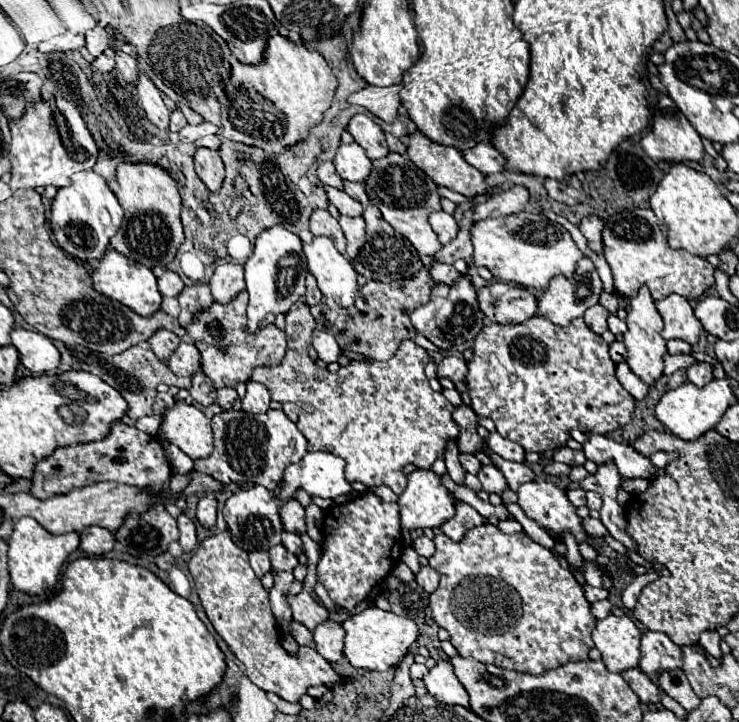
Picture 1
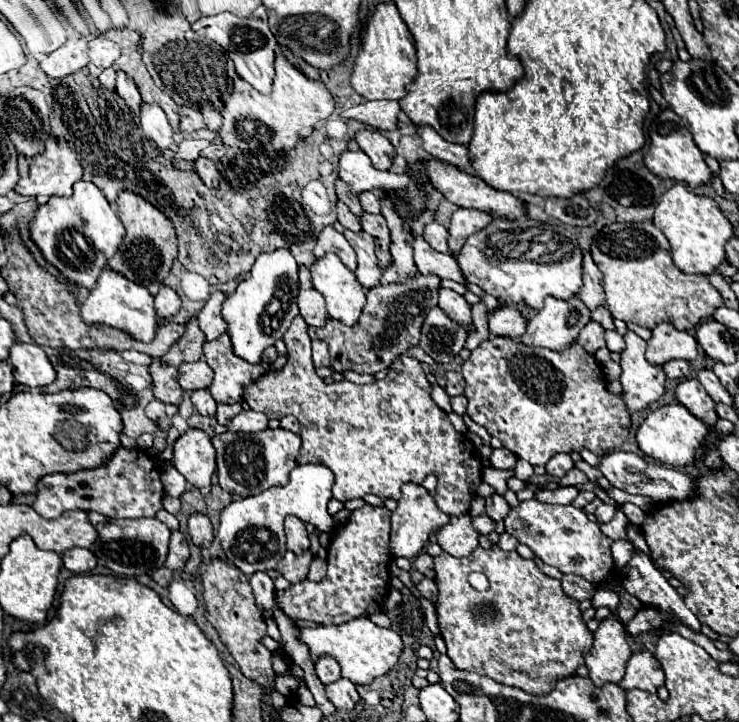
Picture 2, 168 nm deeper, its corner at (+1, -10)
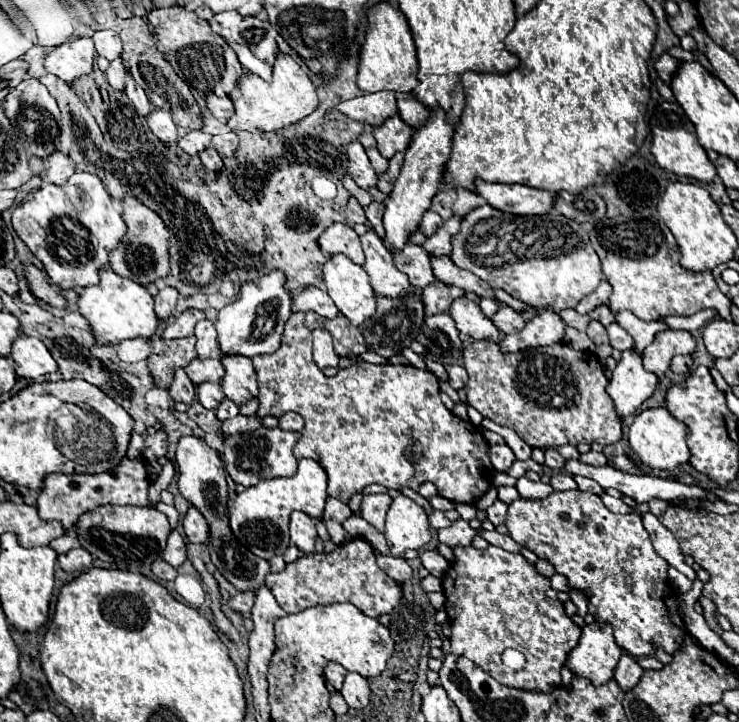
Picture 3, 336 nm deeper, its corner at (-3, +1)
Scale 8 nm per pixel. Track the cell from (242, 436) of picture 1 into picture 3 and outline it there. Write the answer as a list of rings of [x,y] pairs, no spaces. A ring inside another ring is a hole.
[[[256,429],[254,433],[230,435],[224,439],[224,467],[230,473],[234,483],[252,487],[262,479],[272,477],[292,477],[296,473],[294,445],[300,439],[300,433],[282,431],[282,429]]]

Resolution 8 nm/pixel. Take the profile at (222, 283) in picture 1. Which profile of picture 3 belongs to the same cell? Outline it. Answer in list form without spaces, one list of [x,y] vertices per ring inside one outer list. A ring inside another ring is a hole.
[[[200,321],[196,325],[196,357],[198,359],[208,359],[208,357],[218,357],[218,339],[216,339],[216,329],[212,321]]]

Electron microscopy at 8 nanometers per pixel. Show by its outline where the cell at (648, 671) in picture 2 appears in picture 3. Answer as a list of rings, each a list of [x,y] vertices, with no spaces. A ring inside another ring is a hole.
[[[624,653],[616,665],[614,671],[614,681],[620,685],[622,691],[630,691],[642,677],[642,667],[636,663],[634,657],[630,657],[628,653]]]

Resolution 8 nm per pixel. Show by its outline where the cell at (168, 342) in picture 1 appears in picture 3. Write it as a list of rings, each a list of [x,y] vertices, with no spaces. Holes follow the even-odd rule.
[[[176,369],[174,371],[174,381],[170,385],[170,397],[174,401],[182,401],[182,403],[190,403],[194,399],[196,391],[194,391],[194,383],[188,379],[188,375],[184,373],[184,369]]]

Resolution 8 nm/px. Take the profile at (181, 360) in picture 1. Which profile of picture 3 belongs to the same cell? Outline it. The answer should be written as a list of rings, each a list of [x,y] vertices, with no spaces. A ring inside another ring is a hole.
[[[210,357],[210,359],[194,359],[190,361],[190,365],[184,369],[186,375],[192,379],[194,385],[200,385],[200,383],[220,383],[222,377],[224,377],[224,367],[220,363],[218,357]]]

